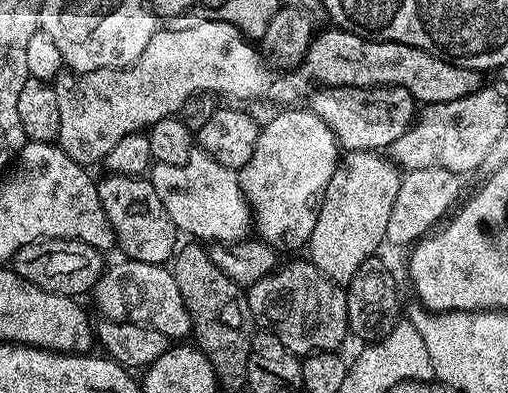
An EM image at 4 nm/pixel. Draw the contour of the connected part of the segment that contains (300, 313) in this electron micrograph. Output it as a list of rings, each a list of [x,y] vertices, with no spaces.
[[[308,259],[284,264],[259,278],[259,282],[248,285],[254,325],[273,332],[275,338],[279,338],[279,342],[283,342],[283,346],[298,358],[307,357],[312,352],[337,352],[345,336],[350,335],[345,288],[326,278]]]

